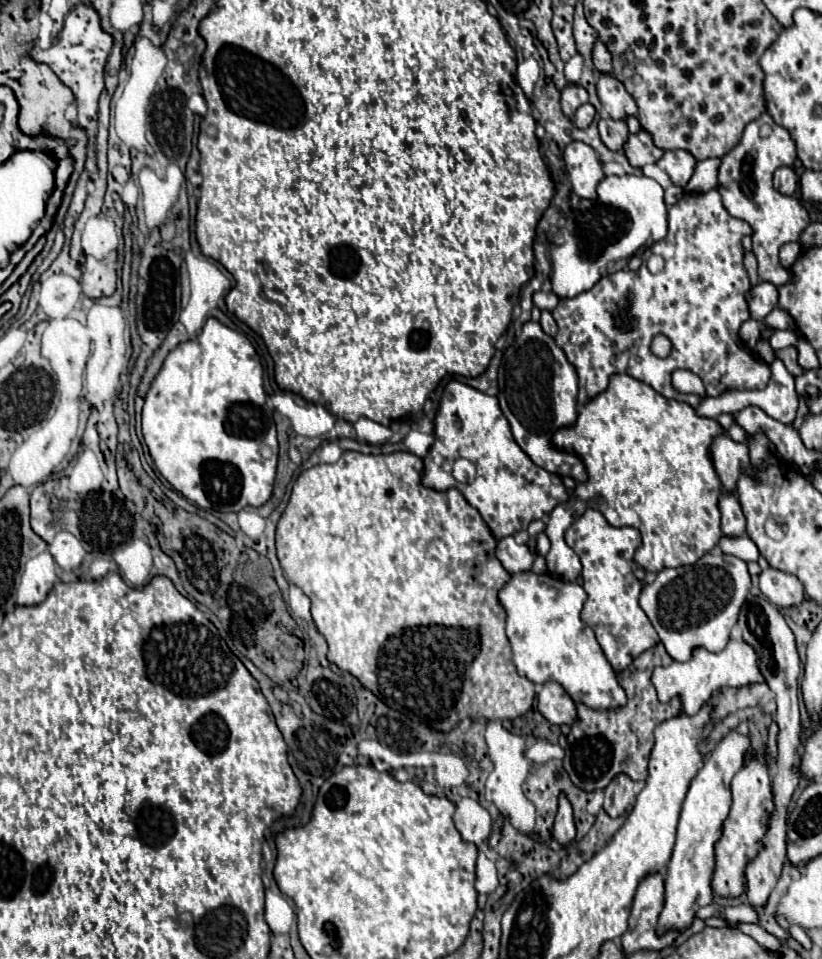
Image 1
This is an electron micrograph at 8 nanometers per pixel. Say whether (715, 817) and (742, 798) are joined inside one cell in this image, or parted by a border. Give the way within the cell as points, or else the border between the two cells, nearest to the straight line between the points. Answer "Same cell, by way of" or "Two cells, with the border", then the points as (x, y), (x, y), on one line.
Two cells, with the border (715, 857), (715, 845), (719, 842), (719, 839), (722, 839), (723, 825), (726, 823), (729, 811), (731, 810), (731, 781), (743, 768), (748, 759)

